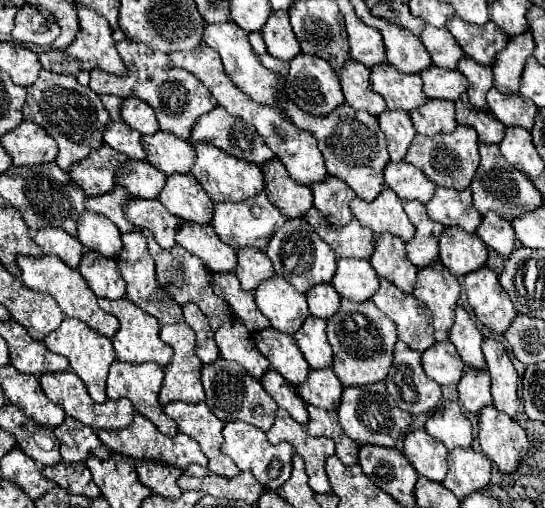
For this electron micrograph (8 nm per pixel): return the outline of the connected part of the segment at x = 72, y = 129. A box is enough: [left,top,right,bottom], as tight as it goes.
[22,69,110,171]

